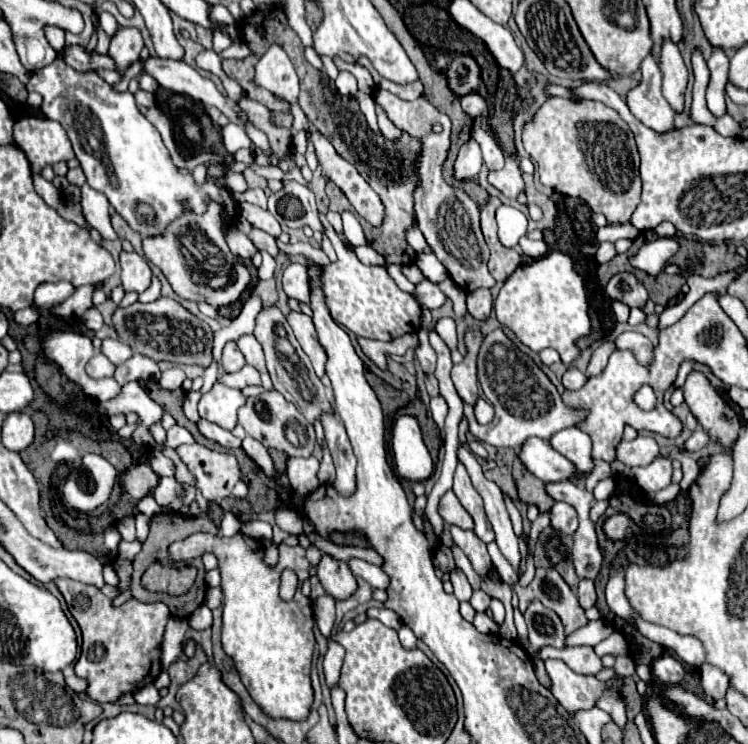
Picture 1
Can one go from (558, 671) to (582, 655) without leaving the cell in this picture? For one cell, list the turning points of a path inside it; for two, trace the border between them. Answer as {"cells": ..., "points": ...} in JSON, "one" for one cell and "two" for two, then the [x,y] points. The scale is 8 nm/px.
{"cells":"two","points":[[544,661],[550,659],[562,660],[577,674],[596,675]]}

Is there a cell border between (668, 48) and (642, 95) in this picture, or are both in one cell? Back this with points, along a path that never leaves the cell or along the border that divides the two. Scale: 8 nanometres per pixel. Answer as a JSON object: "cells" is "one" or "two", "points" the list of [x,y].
{"cells":"two","points":[[658,59],[659,66],[662,72],[662,93],[665,97],[665,100],[669,102],[671,108],[676,113]]}

